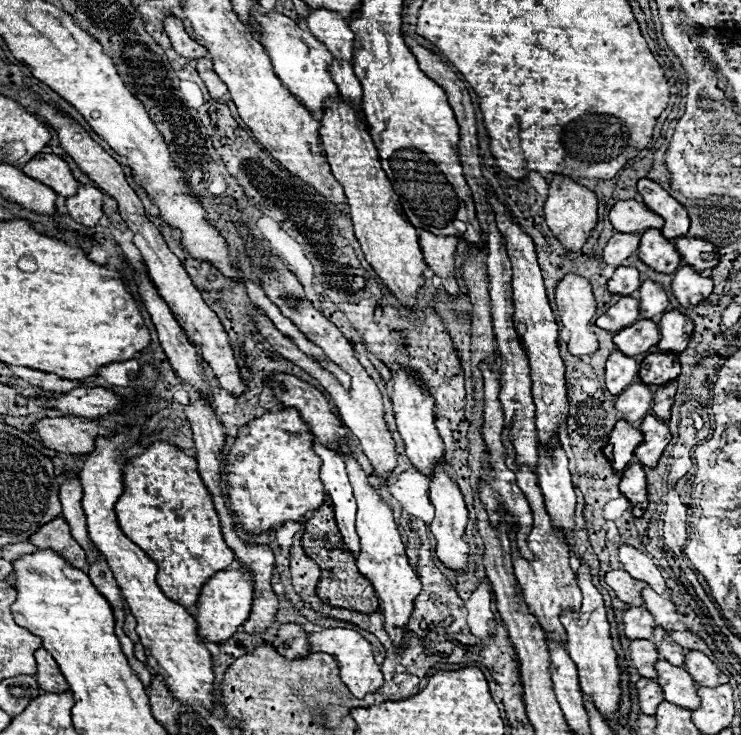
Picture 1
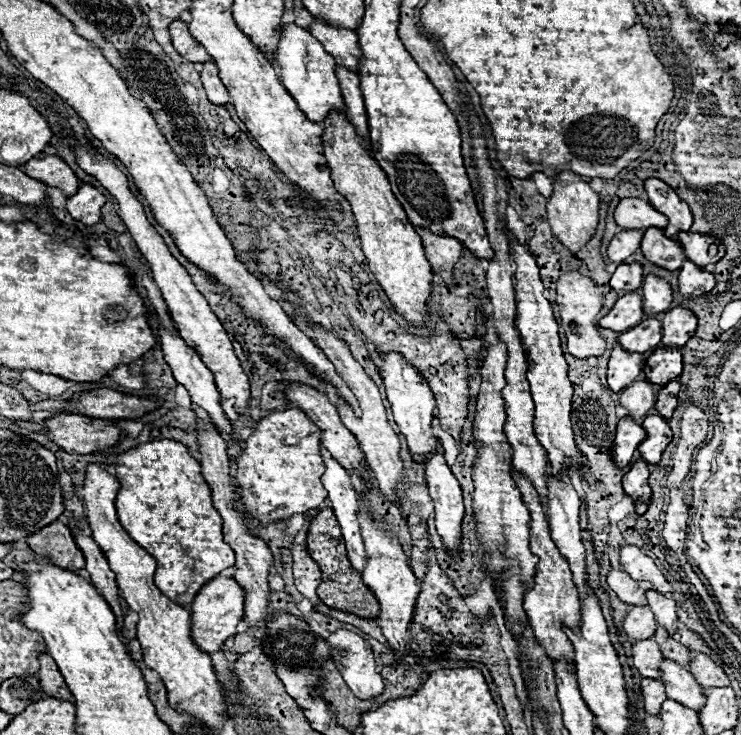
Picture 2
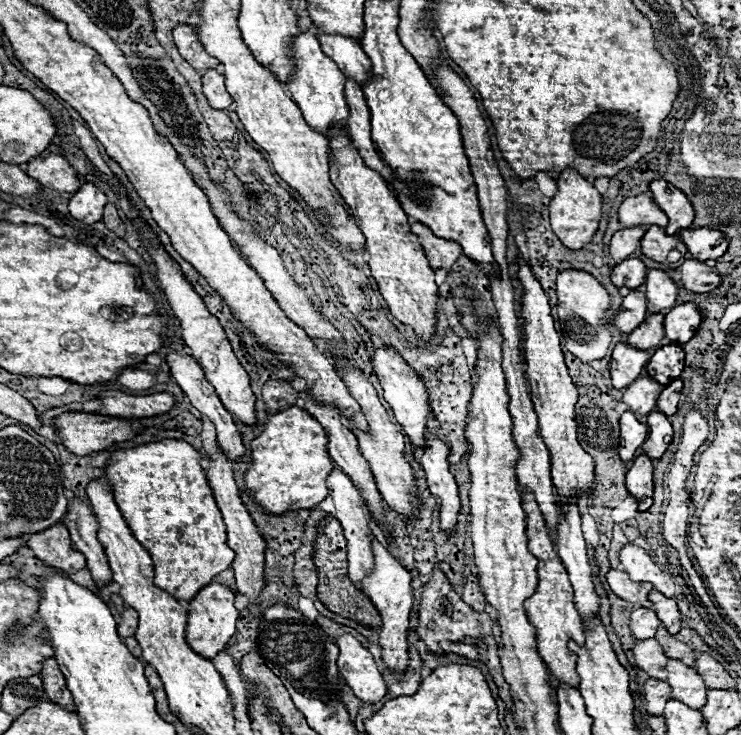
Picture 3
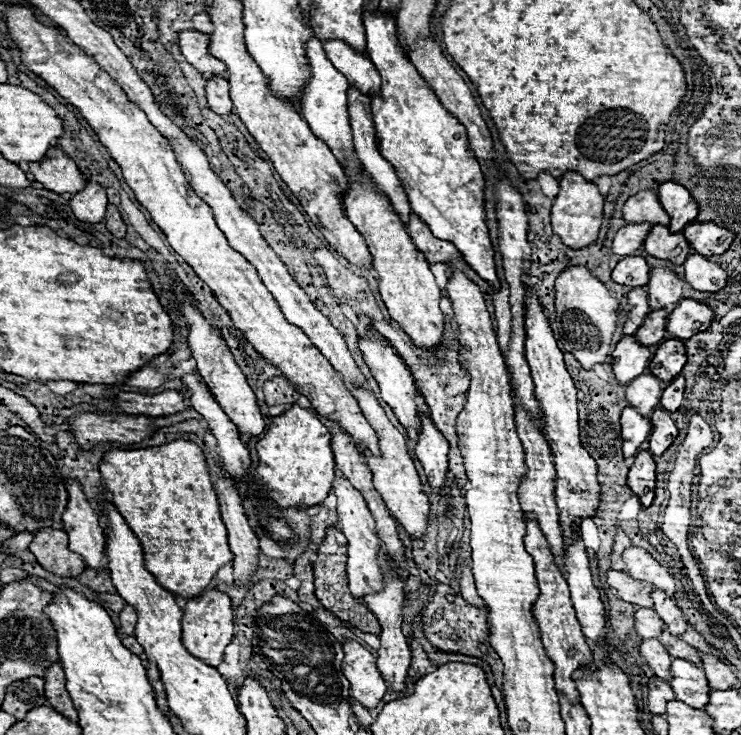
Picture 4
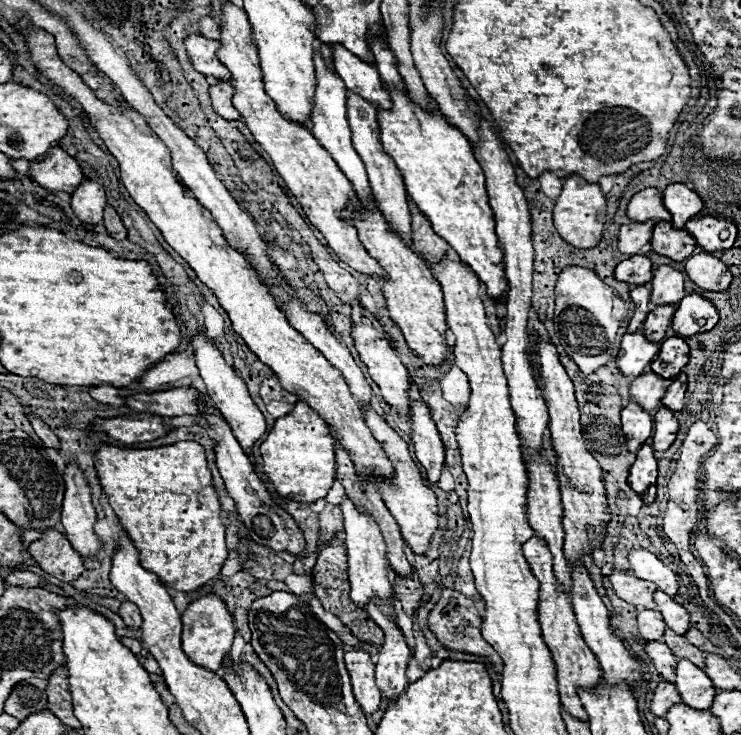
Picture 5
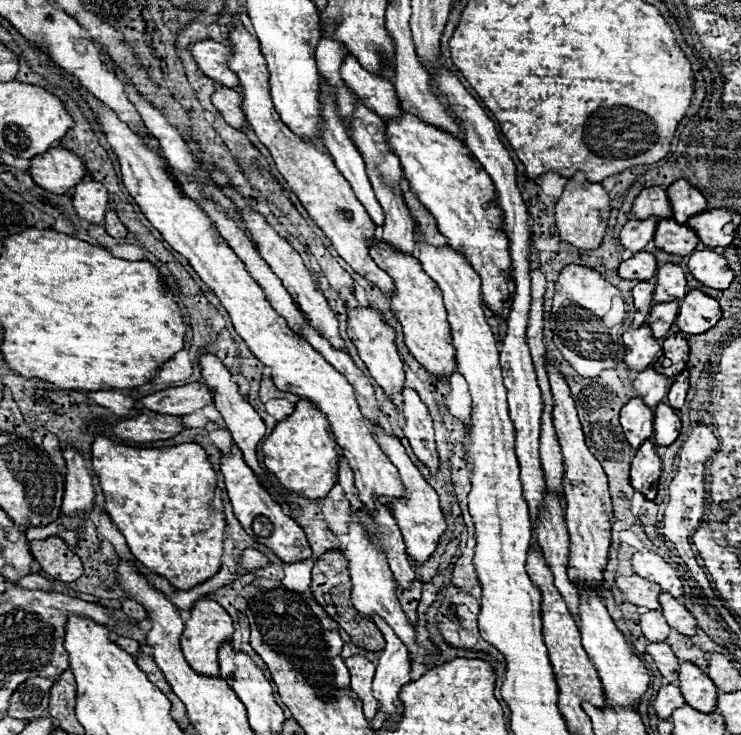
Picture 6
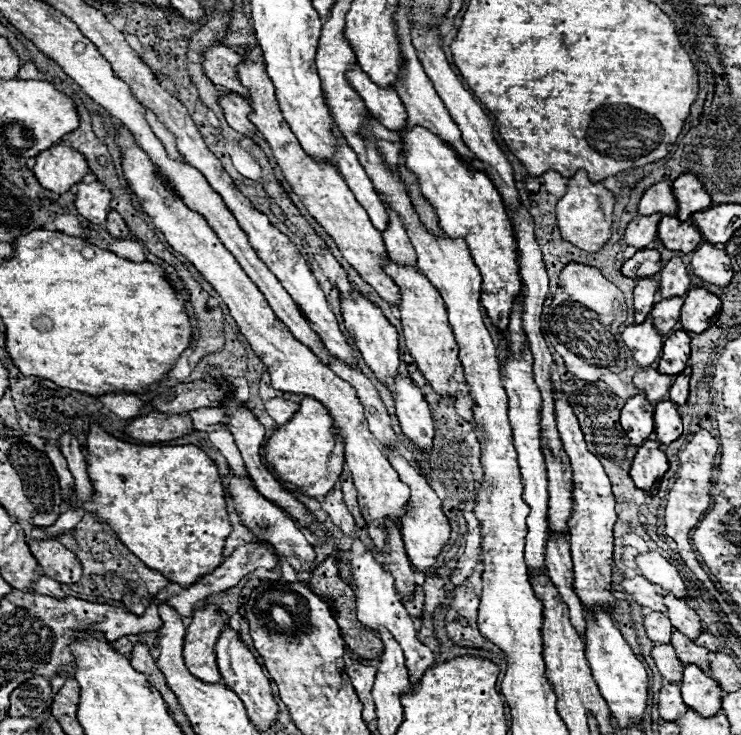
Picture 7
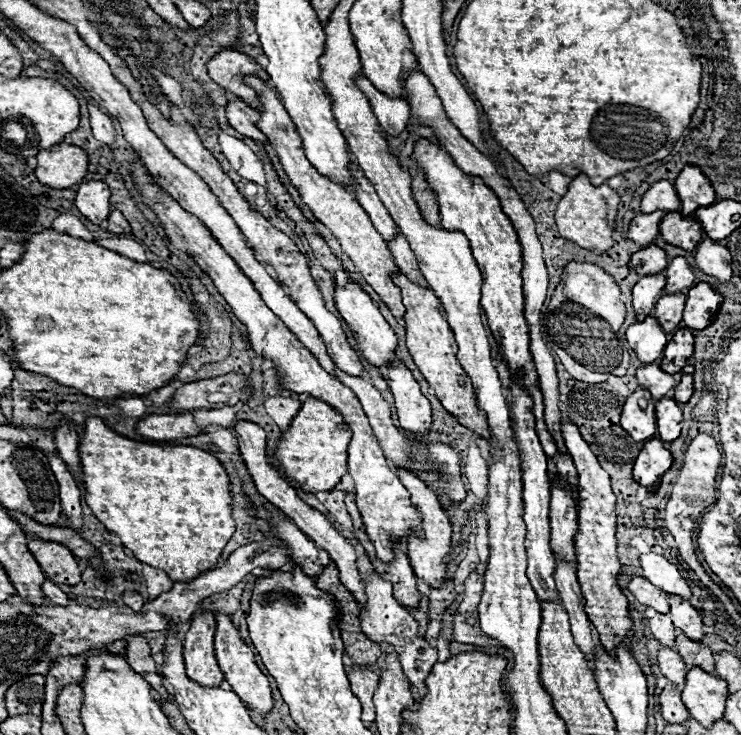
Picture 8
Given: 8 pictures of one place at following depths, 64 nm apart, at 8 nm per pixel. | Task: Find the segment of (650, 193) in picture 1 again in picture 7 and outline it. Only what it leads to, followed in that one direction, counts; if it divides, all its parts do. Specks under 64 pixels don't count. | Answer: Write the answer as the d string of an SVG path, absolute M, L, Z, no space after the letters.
M690 172L678 176L672 184L672 190L678 200L678 214L676 216L680 220L688 220L694 212L708 208L712 202L708 192L704 190L702 182L698 180L698 176L690 174Z

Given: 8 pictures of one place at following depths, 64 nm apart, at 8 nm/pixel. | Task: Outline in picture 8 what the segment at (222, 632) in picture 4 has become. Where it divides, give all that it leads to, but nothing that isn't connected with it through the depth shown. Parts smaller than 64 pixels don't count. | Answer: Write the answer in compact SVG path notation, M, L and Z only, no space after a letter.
M200 612L192 616L190 630L184 634L184 662L186 674L202 686L222 686L224 674L214 656L214 612Z

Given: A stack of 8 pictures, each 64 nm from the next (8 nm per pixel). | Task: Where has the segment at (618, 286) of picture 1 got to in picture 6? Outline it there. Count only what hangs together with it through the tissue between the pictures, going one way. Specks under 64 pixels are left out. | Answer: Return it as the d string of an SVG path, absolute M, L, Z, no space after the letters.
M636 252L620 264L618 274L626 280L650 280L656 274L656 256L652 252Z

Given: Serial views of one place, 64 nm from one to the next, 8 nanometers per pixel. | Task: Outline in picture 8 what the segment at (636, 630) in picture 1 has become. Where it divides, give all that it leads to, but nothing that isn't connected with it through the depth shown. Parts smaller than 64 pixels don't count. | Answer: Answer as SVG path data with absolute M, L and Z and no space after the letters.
M658 614L654 618L648 620L648 626L654 634L656 640L660 640L664 646L668 648L674 648L674 642L676 642L676 628L672 626L668 614Z

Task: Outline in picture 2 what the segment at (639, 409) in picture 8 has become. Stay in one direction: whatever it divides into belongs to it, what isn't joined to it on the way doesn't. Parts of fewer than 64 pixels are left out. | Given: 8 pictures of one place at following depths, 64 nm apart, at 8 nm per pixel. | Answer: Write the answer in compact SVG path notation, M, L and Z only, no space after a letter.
M624 416L620 418L618 422L618 428L616 428L616 440L614 440L614 448L612 448L612 456L614 456L614 462L624 468L632 462L632 456L634 456L634 450L640 446L640 442L644 440L644 428L636 422L632 422L632 418Z

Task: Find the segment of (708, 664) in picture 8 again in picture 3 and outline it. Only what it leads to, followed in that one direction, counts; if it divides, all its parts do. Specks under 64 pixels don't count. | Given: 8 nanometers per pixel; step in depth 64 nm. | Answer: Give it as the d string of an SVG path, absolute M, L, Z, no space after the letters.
M664 626L658 628L656 640L662 644L662 648L664 648L664 652L666 652L668 658L676 658L676 660L682 660L684 664L694 666L694 662L696 662L696 652L694 652L688 644L680 642L680 640L676 640L672 634L668 634L668 630L666 630Z

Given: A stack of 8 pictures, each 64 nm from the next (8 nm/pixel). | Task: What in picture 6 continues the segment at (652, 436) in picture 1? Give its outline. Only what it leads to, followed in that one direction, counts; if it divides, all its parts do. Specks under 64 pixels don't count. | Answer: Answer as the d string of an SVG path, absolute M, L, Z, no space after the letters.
M660 402L660 406L656 406L656 414L654 414L654 438L656 438L656 446L670 446L678 434L682 430L680 418L676 416L674 408Z

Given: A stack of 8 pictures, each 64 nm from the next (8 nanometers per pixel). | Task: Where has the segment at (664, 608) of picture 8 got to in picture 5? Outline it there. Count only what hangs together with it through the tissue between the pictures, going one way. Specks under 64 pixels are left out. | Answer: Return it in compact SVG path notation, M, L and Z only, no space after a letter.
M614 572L610 576L610 582L616 594L628 604L634 604L638 608L648 608L648 610L656 608L656 602L654 602L654 592L658 590L656 584L644 582L634 574L626 574L626 572Z

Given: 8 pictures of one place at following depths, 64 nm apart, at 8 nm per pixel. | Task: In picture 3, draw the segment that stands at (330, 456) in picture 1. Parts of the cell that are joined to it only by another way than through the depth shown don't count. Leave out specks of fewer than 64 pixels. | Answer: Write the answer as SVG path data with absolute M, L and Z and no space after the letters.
M334 466L332 474L328 476L328 484L326 486L330 488L330 496L334 498L334 504L336 504L334 516L342 524L344 536L348 540L348 576L350 576L352 584L356 588L360 588L364 576L368 576L372 572L372 566L374 566L374 558L372 558L372 538L374 536L372 536L372 530L370 530L372 518L370 518L370 512L366 510L366 504L360 498L360 492L354 488L352 480L340 468Z

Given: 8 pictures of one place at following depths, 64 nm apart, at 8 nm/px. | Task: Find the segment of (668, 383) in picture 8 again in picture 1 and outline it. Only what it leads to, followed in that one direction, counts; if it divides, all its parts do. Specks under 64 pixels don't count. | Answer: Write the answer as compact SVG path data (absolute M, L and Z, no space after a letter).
M636 382L624 390L618 400L616 400L616 410L622 412L622 418L630 424L636 424L642 420L650 408L652 408L652 398L654 398L656 386L648 386L642 382Z

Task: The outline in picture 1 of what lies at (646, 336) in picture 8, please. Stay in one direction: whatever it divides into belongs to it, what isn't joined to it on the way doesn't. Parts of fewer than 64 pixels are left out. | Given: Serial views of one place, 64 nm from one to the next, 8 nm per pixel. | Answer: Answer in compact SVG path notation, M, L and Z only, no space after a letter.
M618 350L610 354L606 362L606 386L610 394L620 394L624 388L632 384L632 380L638 376L640 370L640 358L628 358L626 354L620 354Z

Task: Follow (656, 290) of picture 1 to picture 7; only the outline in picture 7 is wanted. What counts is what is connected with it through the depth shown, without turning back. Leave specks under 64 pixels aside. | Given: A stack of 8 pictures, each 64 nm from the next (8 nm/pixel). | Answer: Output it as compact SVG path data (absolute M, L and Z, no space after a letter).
M672 258L662 270L660 270L660 294L662 298L672 296L684 296L690 288L690 274L682 262L682 258Z

